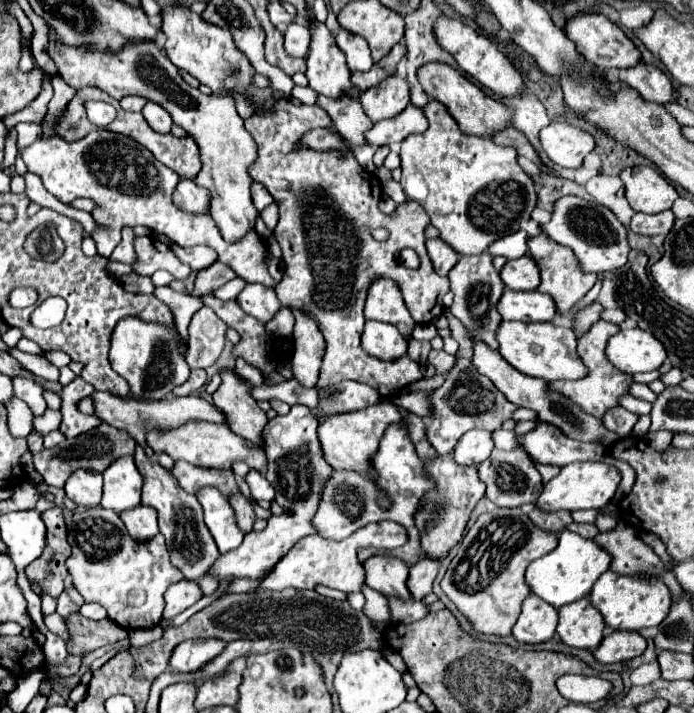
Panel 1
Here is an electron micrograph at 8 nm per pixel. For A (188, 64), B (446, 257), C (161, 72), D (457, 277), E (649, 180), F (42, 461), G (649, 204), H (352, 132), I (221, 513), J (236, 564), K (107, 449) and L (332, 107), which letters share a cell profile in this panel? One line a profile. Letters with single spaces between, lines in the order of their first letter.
A
B
C
D
E G
F K
H L
I
J

